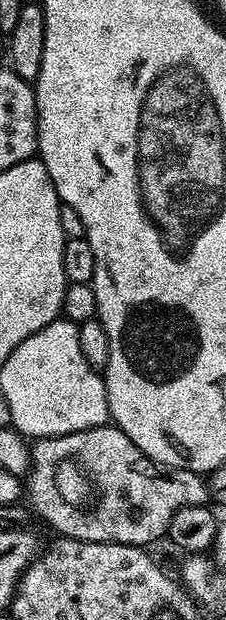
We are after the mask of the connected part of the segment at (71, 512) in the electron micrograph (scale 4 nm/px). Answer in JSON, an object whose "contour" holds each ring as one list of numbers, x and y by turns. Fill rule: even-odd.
{"contour":[[113,424,72,432,68,436,39,438,30,446,29,505,32,510,34,505,35,512,55,530,55,535,64,538,146,548,149,542,167,537,169,524,182,506,204,506,210,501,210,487,203,475,152,460]]}

